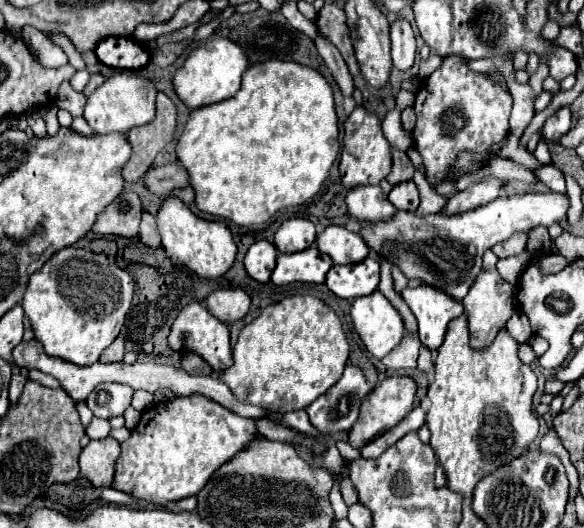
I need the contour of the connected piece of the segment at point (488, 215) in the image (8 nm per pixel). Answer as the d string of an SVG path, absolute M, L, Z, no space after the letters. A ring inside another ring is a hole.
M512 195L498 197L488 205L480 205L468 213L448 215L436 213L418 217L416 213L394 211L388 221L360 223L360 237L376 259L386 259L396 265L408 279L420 279L424 285L444 289L452 299L462 301L472 287L476 275L482 271L482 253L496 243L506 241L516 231L530 231L532 227L550 227L558 223L568 211L568 195Z

